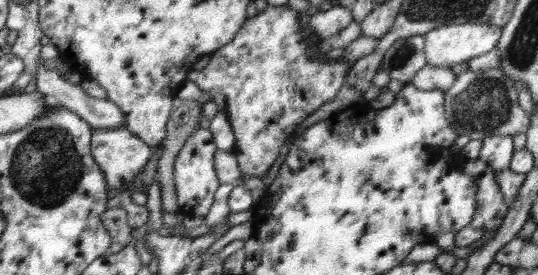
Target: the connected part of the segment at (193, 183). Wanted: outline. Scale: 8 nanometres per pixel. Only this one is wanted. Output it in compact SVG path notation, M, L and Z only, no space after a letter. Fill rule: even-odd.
M199 127L186 141L174 161L174 182L177 193L176 200L181 214L184 216L206 216L219 185L214 168L214 153L218 150L210 129Z

